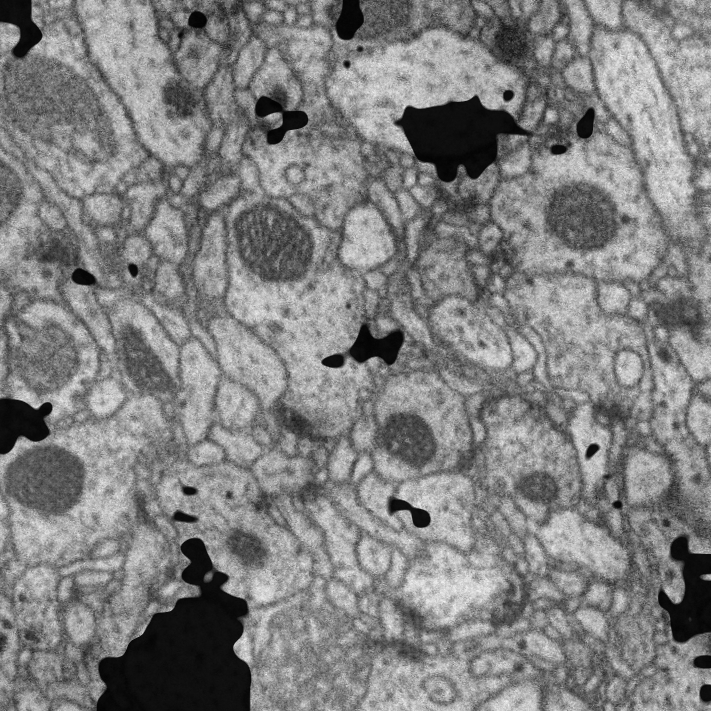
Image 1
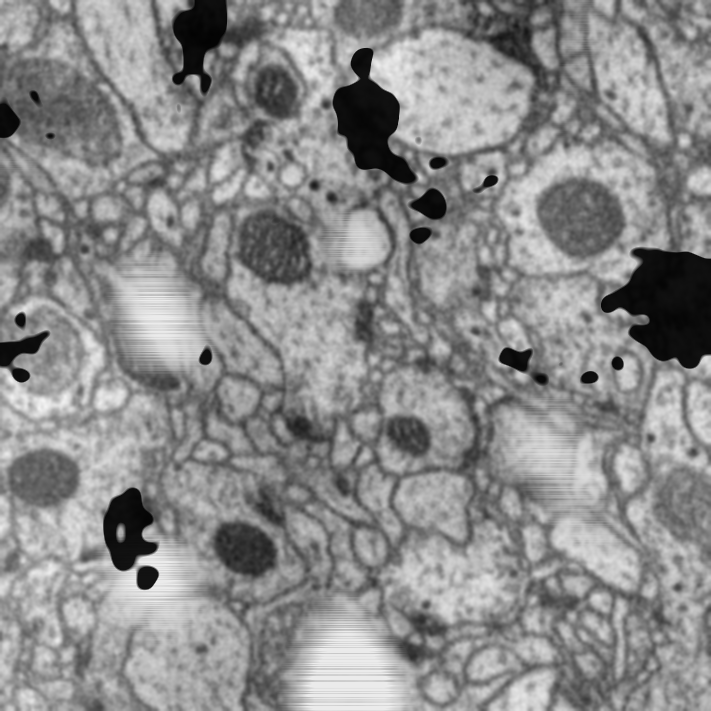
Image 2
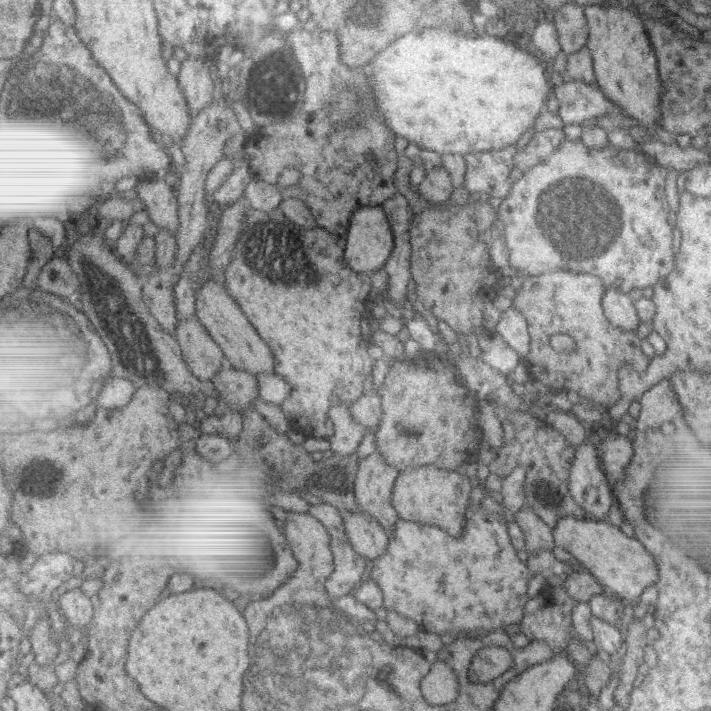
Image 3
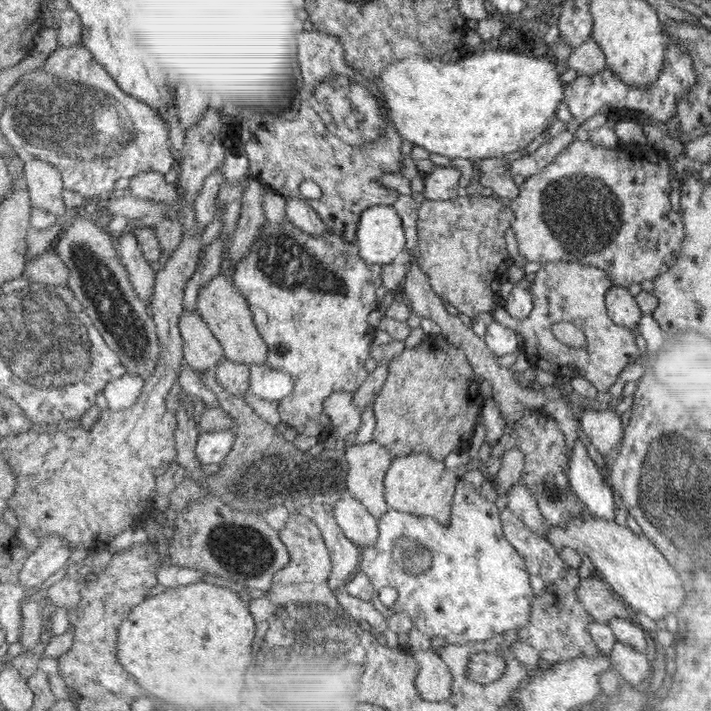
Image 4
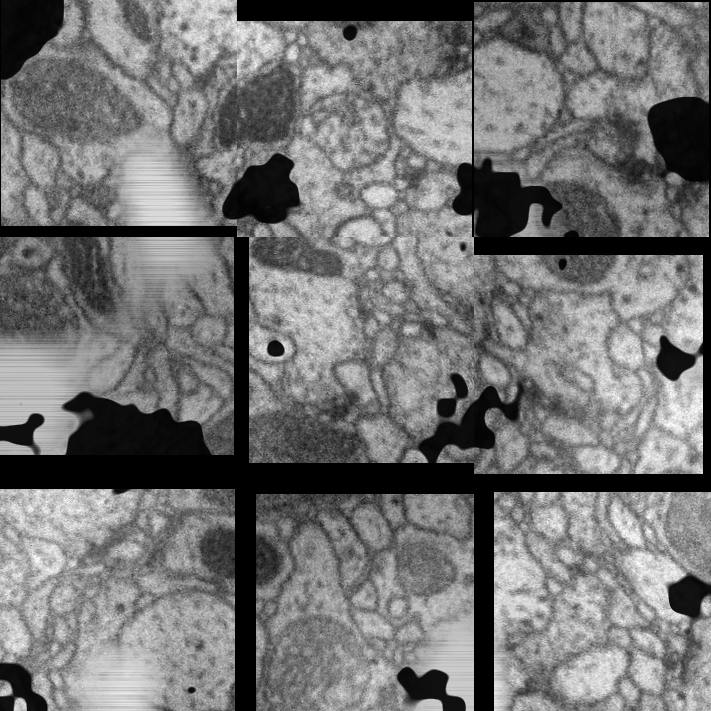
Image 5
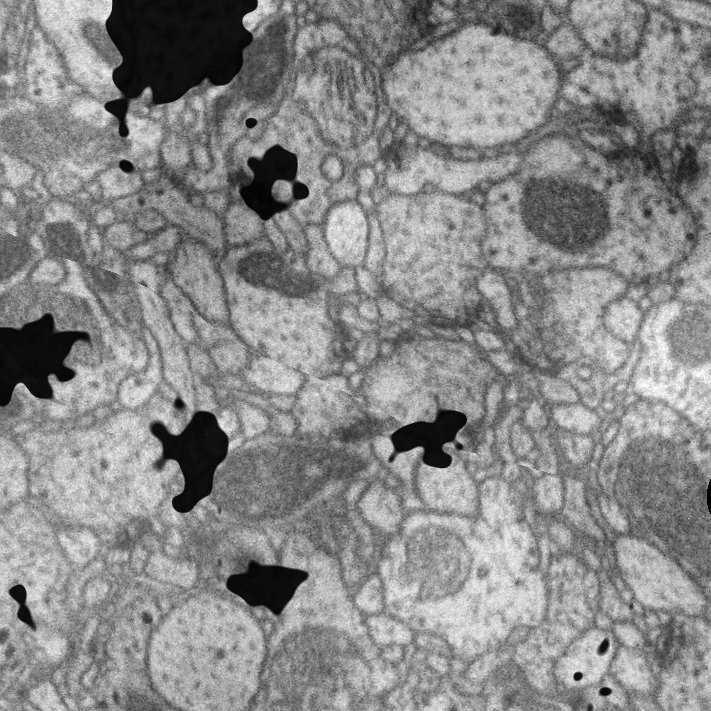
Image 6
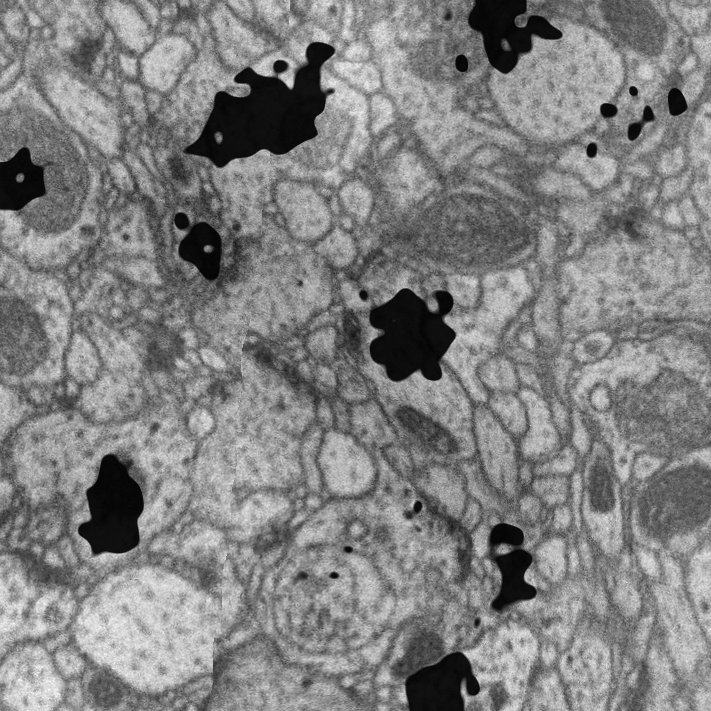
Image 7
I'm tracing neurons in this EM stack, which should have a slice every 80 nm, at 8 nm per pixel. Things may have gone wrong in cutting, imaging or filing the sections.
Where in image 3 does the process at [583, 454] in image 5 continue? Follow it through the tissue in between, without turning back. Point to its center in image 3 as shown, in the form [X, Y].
[617, 451]

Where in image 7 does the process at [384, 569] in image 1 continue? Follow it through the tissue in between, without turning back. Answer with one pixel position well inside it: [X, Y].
[356, 199]

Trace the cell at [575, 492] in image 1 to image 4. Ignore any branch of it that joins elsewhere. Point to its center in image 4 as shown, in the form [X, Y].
[547, 471]

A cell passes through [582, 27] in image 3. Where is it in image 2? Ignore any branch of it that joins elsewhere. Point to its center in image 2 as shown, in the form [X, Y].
[573, 38]

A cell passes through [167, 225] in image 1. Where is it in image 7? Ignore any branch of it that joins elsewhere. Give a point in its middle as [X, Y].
[550, 558]

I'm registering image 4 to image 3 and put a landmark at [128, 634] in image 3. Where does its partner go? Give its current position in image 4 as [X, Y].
[118, 627]

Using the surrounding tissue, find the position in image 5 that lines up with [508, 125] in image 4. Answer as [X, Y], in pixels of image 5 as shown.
[503, 121]

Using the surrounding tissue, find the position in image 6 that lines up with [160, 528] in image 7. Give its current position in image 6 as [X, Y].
[502, 181]

